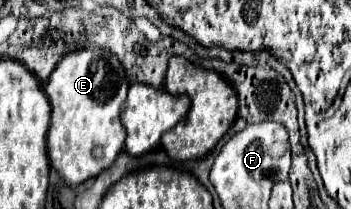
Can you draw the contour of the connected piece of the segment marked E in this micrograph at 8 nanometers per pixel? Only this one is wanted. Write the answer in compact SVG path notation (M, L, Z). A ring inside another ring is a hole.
M101 47L79 49L65 55L51 79L45 93L51 101L51 125L47 133L47 153L51 167L69 187L99 175L123 151L125 129L119 121L119 109L127 99L129 81L119 59Z

